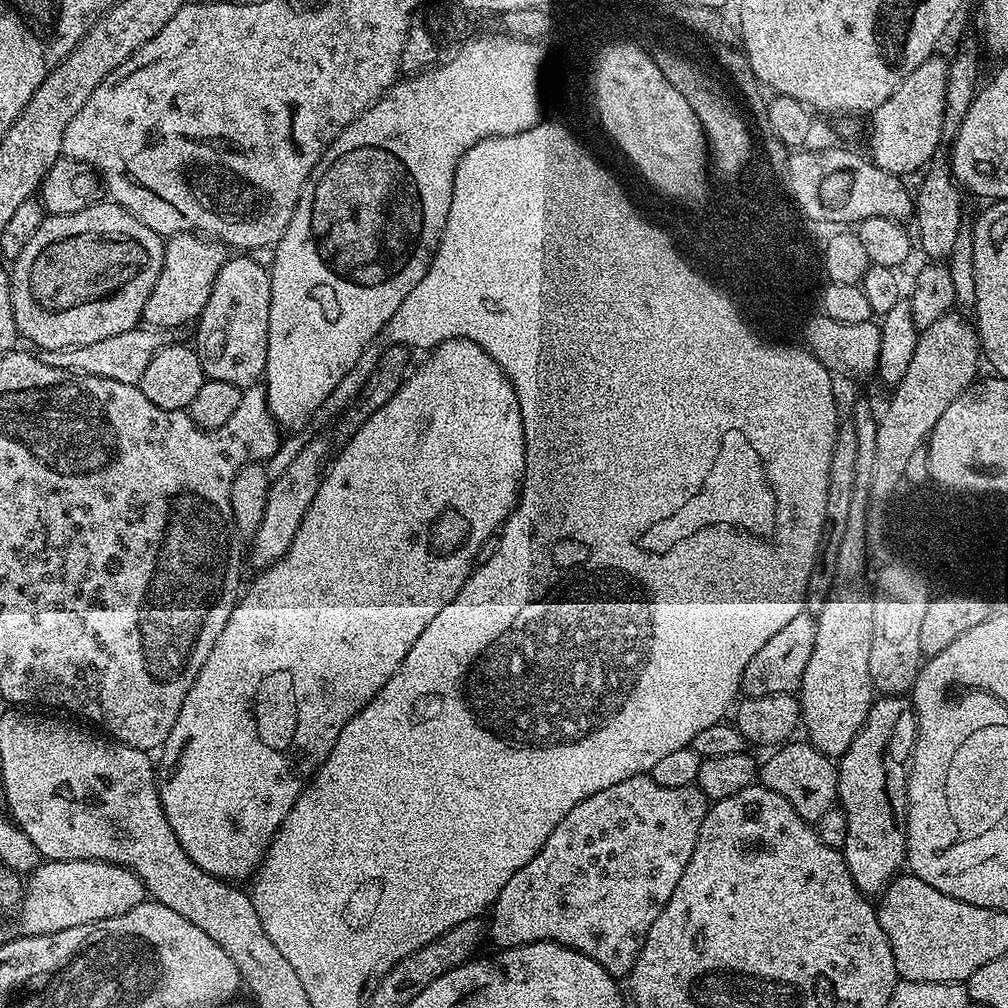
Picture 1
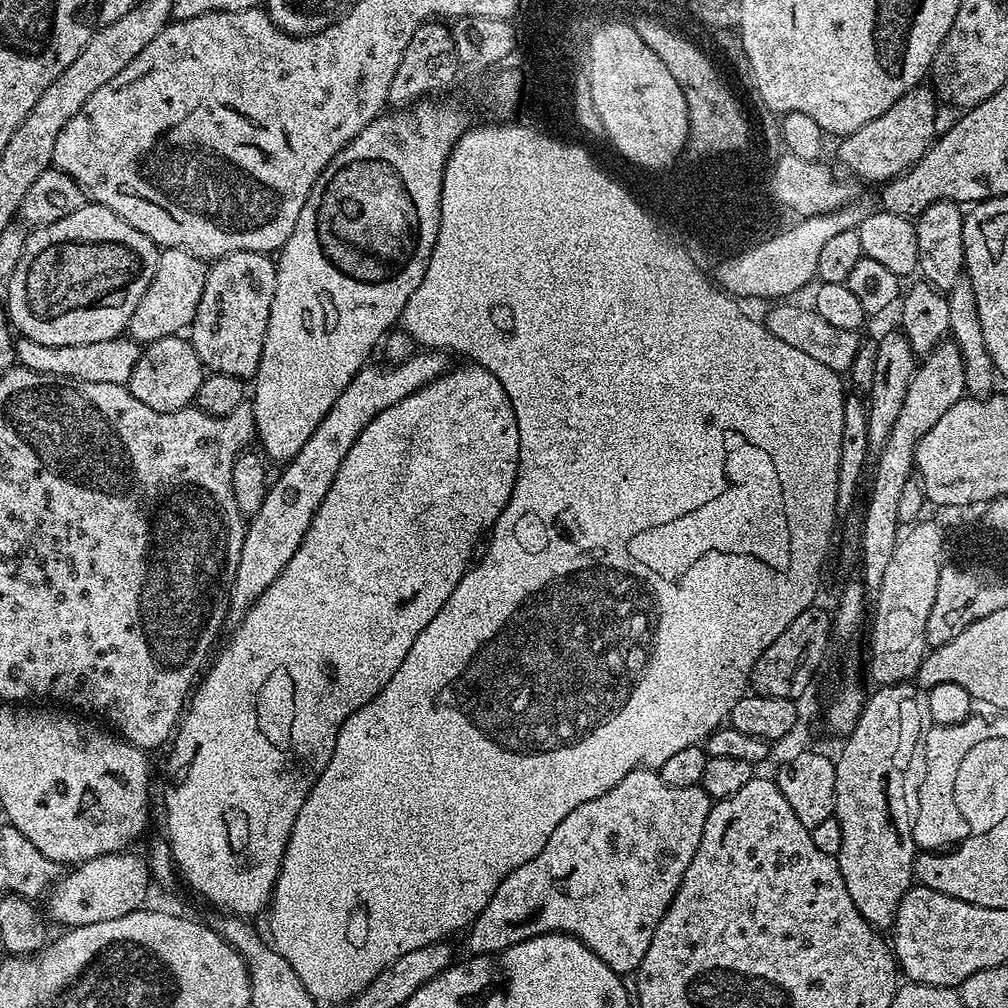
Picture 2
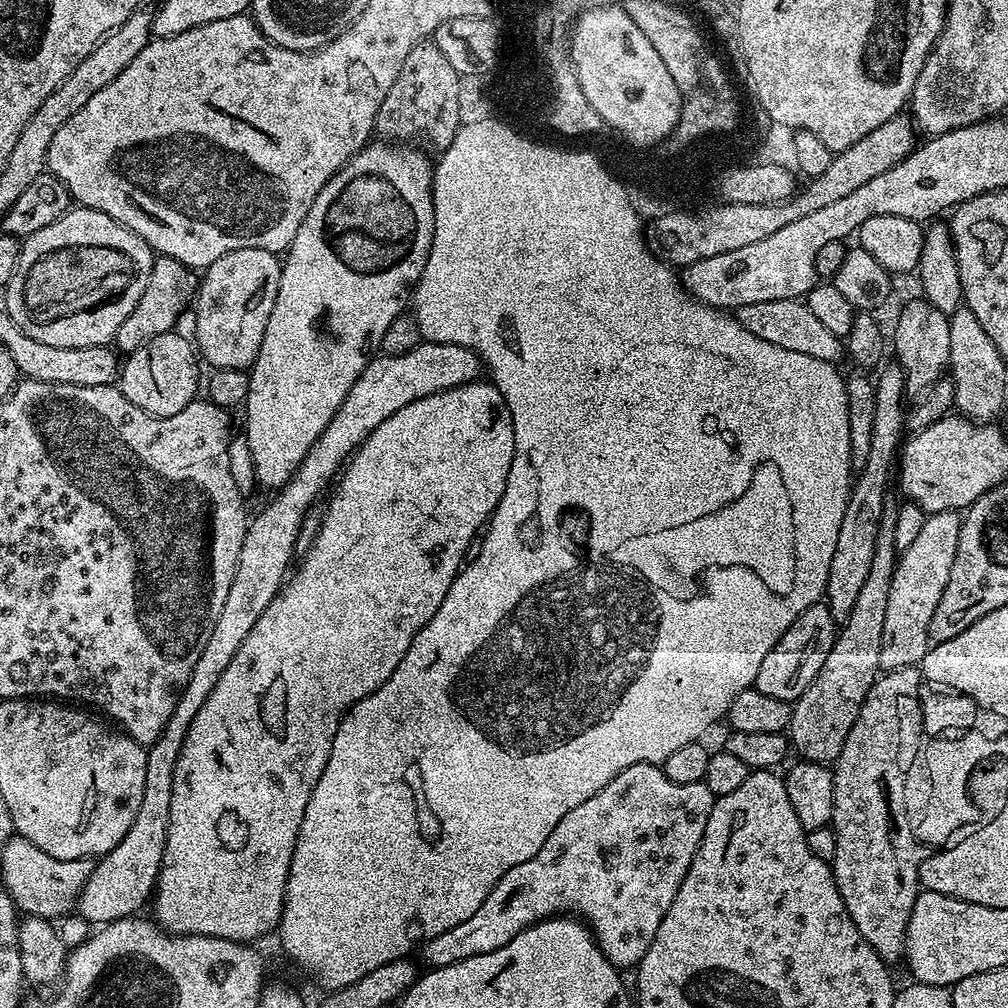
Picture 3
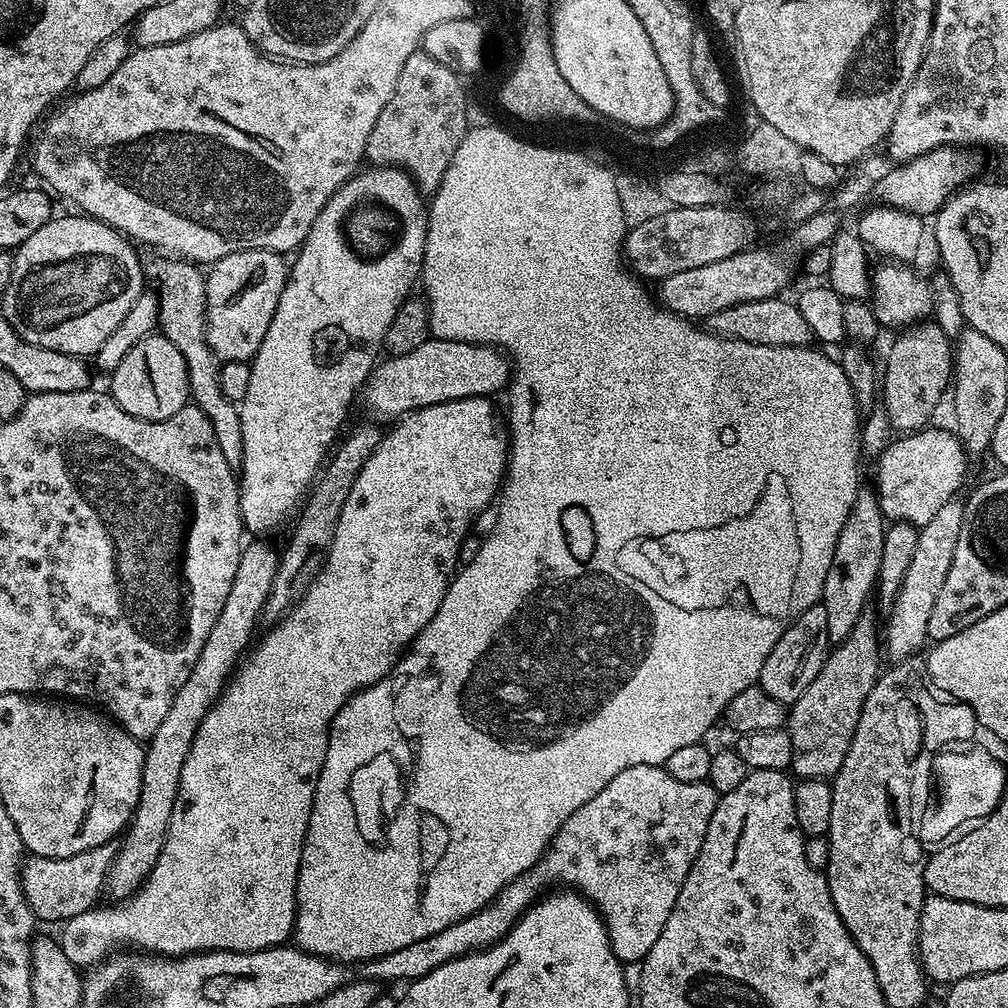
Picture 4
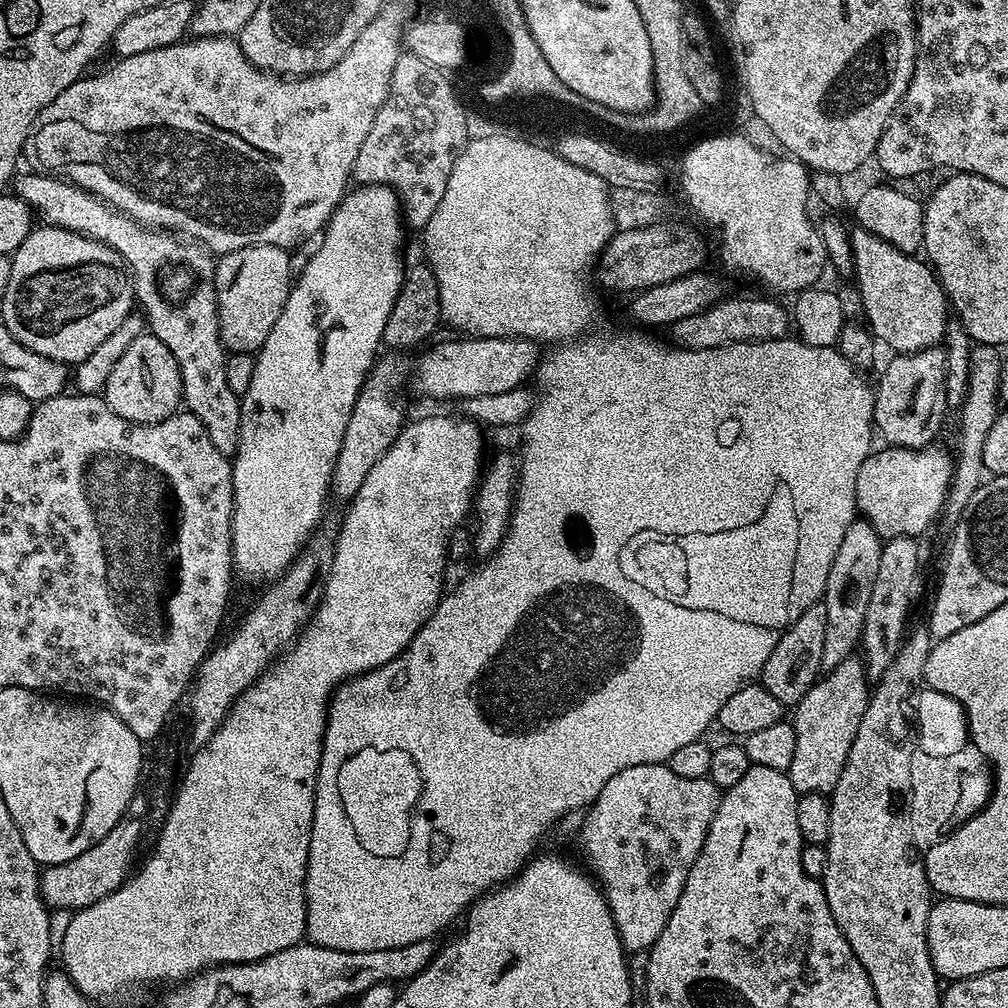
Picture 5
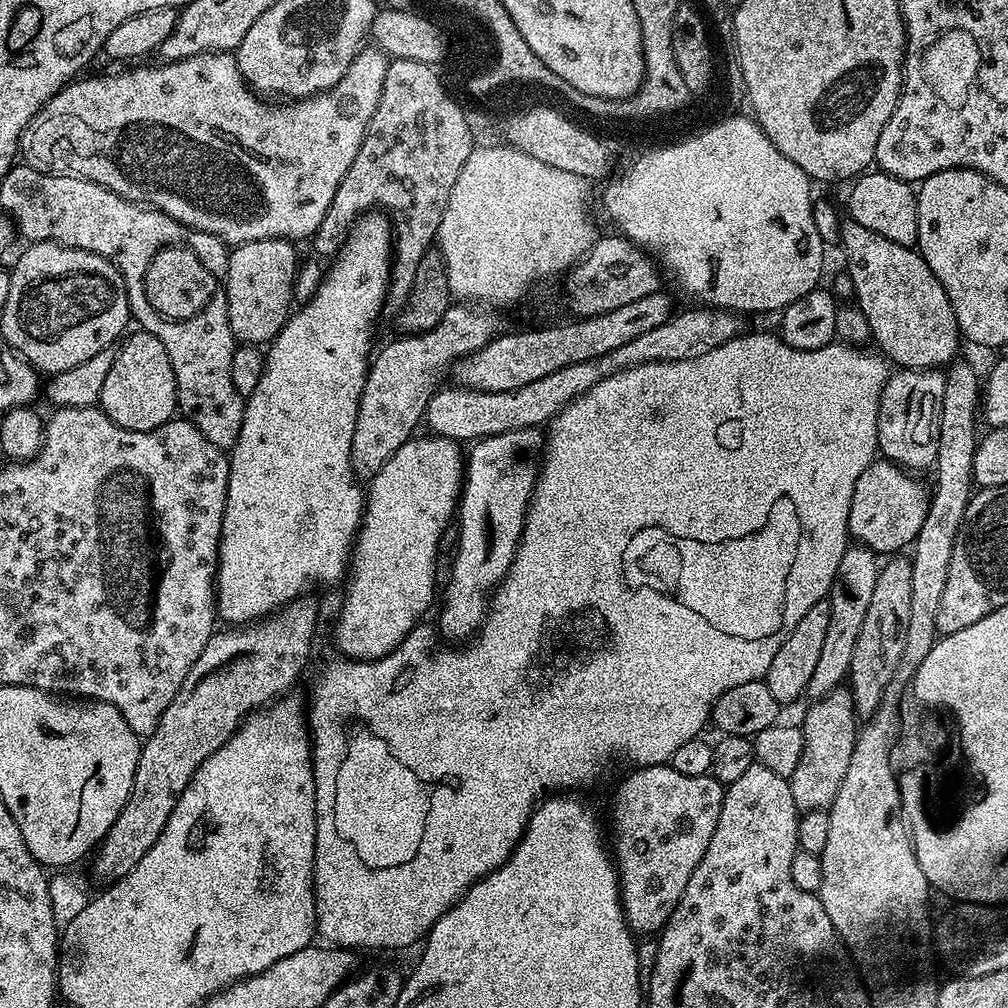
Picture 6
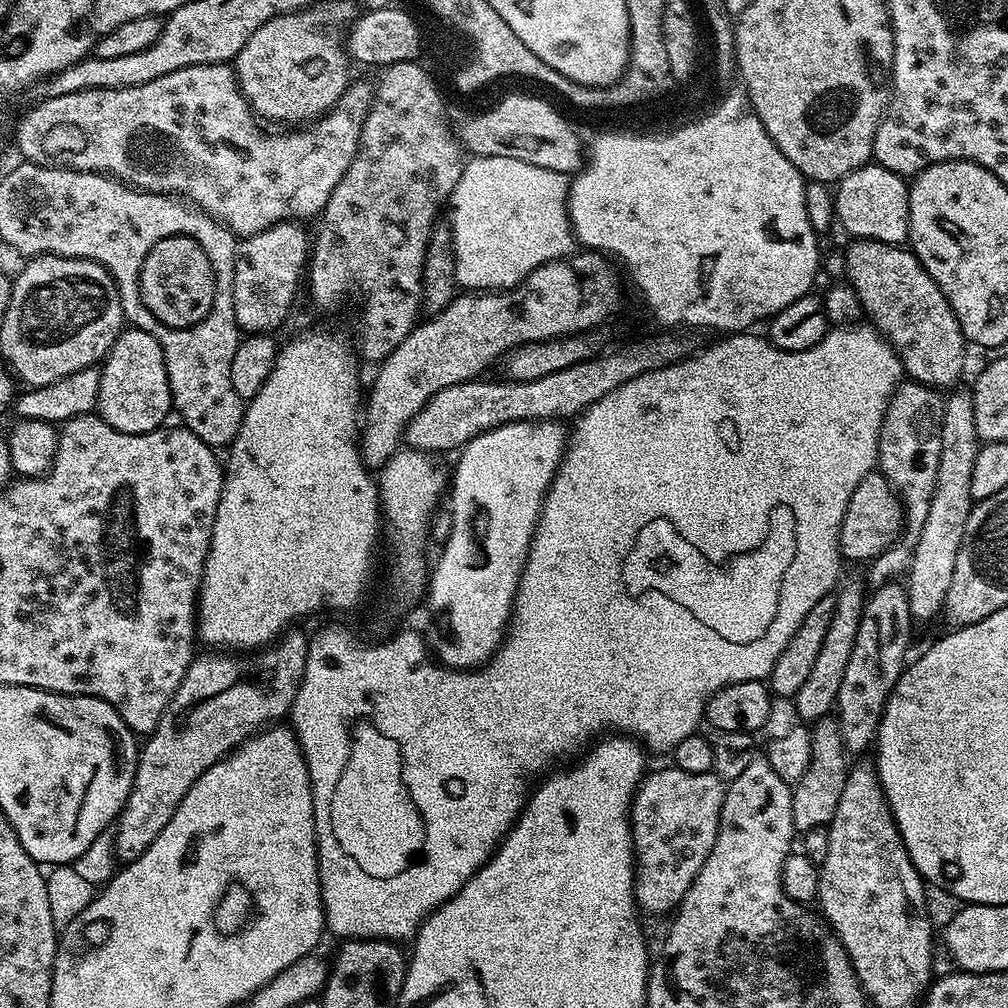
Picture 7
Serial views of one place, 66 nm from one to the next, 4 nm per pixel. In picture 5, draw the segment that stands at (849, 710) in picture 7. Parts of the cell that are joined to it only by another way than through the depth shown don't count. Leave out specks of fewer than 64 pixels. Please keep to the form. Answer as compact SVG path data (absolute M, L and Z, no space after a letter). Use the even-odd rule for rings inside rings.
M903 536L885 541L881 561L878 562L877 577L874 578L866 608L866 622L860 652L869 679L877 680L889 668L890 662L900 652L906 636L906 620L910 610L912 592L920 568L920 548L915 537Z

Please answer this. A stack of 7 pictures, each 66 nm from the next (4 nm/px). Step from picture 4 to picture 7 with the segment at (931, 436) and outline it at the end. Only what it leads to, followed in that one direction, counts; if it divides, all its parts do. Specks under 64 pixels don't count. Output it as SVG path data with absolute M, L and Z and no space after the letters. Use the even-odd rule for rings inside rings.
M873 470L854 486L854 494L850 494L850 502L846 506L846 514L840 527L840 554L845 561L871 561L880 556L902 535L904 510L900 506L900 497L893 492L888 480L879 471Z

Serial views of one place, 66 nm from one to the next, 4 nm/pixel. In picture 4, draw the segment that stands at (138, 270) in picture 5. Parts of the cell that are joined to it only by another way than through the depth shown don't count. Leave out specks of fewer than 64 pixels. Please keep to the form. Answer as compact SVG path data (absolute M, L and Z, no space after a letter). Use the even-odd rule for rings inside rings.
M160 258L150 272L156 275L154 291L160 298L159 331L178 350L182 350L182 358L186 358L188 371L188 391L191 403L202 410L210 418L214 426L214 436L218 438L218 446L222 446L222 455L234 470L242 466L242 422L237 405L222 394L222 386L218 386L218 370L221 361L216 359L214 350L204 340L206 330L206 276L197 265L179 258Z

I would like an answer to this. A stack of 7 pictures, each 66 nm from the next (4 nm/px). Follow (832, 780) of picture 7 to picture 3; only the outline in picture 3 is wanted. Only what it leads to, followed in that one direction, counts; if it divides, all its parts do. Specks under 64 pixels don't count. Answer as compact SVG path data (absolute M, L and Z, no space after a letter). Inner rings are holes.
M885 507L874 546L874 562L870 562L870 574L866 574L866 582L862 582L858 602L854 602L854 610L842 621L830 654L826 654L826 662L822 662L822 670L818 670L814 682L810 682L808 689L792 704L792 717L786 729L791 747L797 757L815 764L835 765L870 686L874 686L882 672L882 626L886 622L886 602L898 559L894 538L896 511L895 507Z

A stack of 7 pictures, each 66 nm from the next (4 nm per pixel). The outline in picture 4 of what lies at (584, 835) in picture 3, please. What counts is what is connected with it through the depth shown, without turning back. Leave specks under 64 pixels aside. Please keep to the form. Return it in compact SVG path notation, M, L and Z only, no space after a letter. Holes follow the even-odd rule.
M639 764L630 766L630 770L622 770L622 774L602 786L602 790L598 790L598 794L594 794L590 802L578 806L578 810L574 810L574 814L570 814L570 818L562 822L540 861L529 872L523 872L521 876L510 881L486 907L470 918L454 922L454 926L446 926L446 930L438 930L438 934L430 934L430 938L422 938L422 942L402 946L402 950L394 950L394 954L386 954L377 960L365 960L362 965L363 979L411 982L430 974L430 970L438 970L438 966L446 962L468 955L469 952L487 950L518 923L526 909L541 899L545 890L553 886L567 886L579 892L595 907L604 918L610 946L621 962L631 966L632 963L635 965L643 961L650 946L658 942L658 934L662 934L662 926L666 926L666 918L670 918L670 910L674 910L674 902L678 902L678 890L682 890L682 882L686 882L686 874L690 874L690 866L694 866L698 850L702 850L706 826L710 826L717 799L718 793L712 789L711 784L678 782L678 778L674 778L658 764Z

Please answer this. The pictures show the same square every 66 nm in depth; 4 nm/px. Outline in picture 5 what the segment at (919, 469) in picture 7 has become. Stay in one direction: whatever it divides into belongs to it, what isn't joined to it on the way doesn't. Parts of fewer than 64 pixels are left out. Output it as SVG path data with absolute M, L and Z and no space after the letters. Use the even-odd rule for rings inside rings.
M943 347L926 348L916 353L893 355L893 360L884 368L880 381L875 381L874 410L872 423L875 431L883 438L885 445L894 448L926 448L940 432L940 423L944 420L944 412L949 411L946 398L946 354Z

